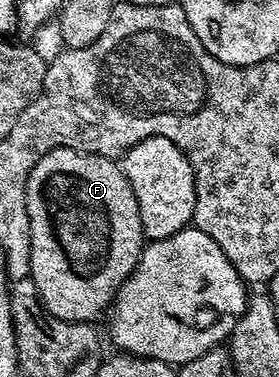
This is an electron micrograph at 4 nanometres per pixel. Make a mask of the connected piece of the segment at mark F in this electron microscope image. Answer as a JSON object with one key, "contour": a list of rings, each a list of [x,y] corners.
{"contour":[[[54,148],[45,154],[33,166],[27,179],[27,209],[29,210],[29,234],[31,235],[31,275],[30,279],[37,286],[43,304],[62,320],[70,320],[73,324],[95,322],[99,315],[106,313],[115,303],[115,295],[125,281],[131,277],[131,271],[137,266],[139,255],[145,247],[145,237],[141,226],[141,214],[137,206],[137,198],[133,194],[133,186],[129,186],[129,178],[125,178],[122,167],[110,156],[95,156],[91,152],[78,152],[72,148]]]}

